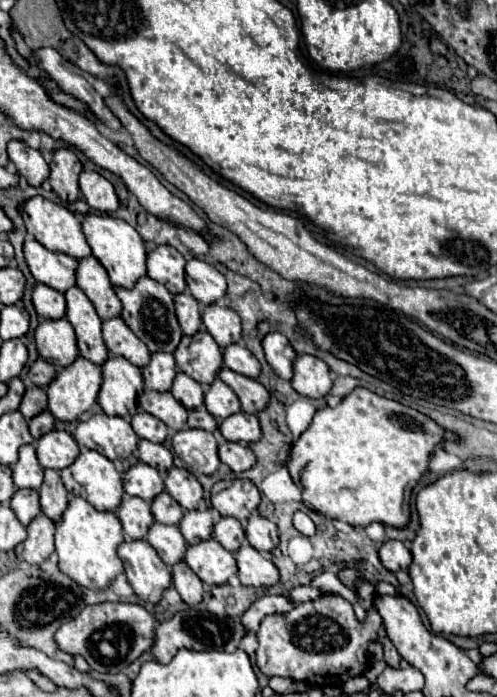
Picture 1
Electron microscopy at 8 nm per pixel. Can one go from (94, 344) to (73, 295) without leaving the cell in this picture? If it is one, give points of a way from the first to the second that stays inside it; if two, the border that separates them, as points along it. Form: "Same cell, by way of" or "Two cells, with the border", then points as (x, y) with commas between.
Same cell, by way of (90, 324), (84, 318)

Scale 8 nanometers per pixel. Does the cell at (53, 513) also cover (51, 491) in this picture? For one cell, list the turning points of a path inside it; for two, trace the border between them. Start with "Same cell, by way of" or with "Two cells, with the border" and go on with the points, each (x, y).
Same cell, by way of (61, 506)

